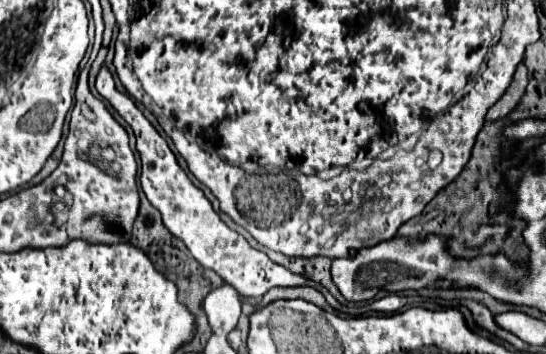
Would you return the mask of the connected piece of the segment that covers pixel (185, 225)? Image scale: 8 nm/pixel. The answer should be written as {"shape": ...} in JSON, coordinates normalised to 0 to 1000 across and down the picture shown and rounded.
{"shape":[[[192,181],[185,186],[174,220],[174,249],[189,277],[203,288],[203,299],[218,316],[218,328],[244,362],[247,390],[251,390],[251,424],[258,441],[258,525],[273,571],[295,599],[306,650],[342,689],[346,712],[368,751],[394,763],[412,797],[438,808],[438,825],[449,836],[485,836],[504,808],[522,808],[522,814],[526,808],[573,808],[566,785],[529,768],[526,757],[493,734],[485,712],[460,701],[456,684],[441,661],[423,650],[401,616],[401,605],[390,593],[375,548],[361,525],[353,525],[353,514],[342,503],[335,475],[324,463],[321,435],[310,424],[295,379],[273,350],[273,339],[262,328],[251,294],[233,266],[222,266],[211,249],[207,215]]]}

